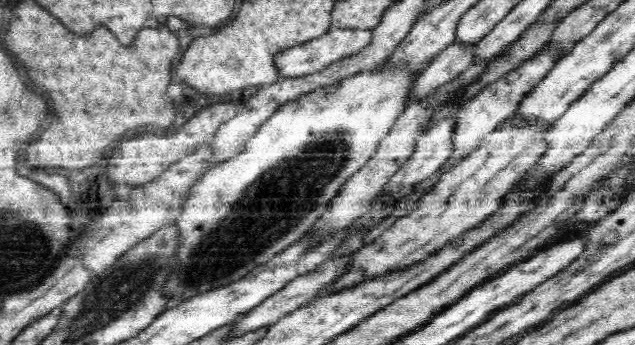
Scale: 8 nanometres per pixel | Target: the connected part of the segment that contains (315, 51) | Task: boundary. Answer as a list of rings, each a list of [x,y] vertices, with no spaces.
[[[330,28],[328,31],[316,36],[313,39],[304,41],[299,45],[292,45],[284,52],[276,53],[273,58],[275,70],[282,78],[304,76],[308,73],[321,71],[326,66],[344,60],[348,56],[354,56],[354,53],[360,52],[372,40],[372,31],[359,28]]]

